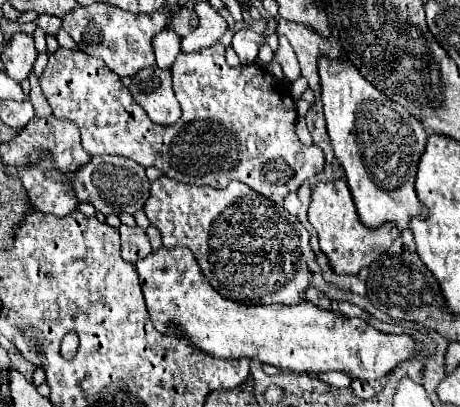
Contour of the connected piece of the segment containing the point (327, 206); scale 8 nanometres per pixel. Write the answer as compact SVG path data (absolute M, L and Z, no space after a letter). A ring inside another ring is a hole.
M337 179L333 183L317 183L313 187L307 219L315 227L319 235L319 247L327 255L329 265L337 275L357 275L363 267L369 267L381 253L385 253L393 239L399 237L399 231L393 225L369 229L359 221L345 179Z

